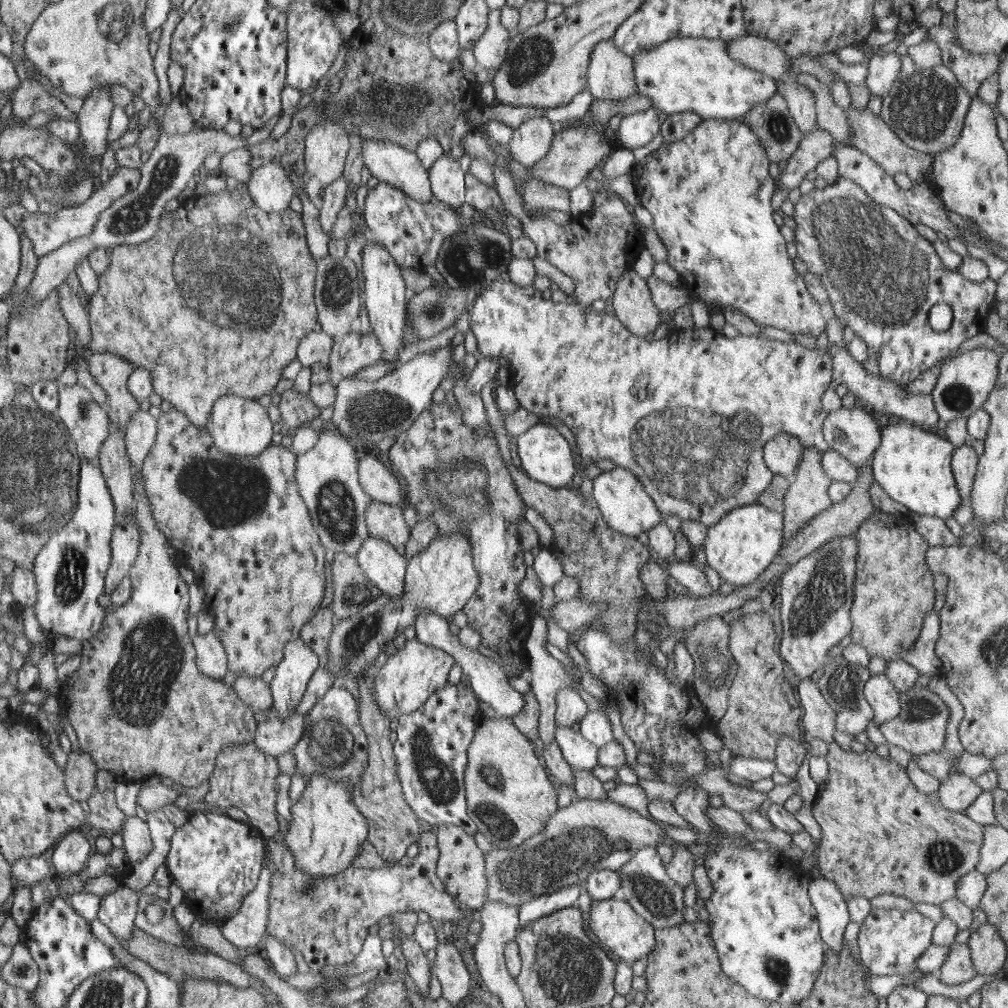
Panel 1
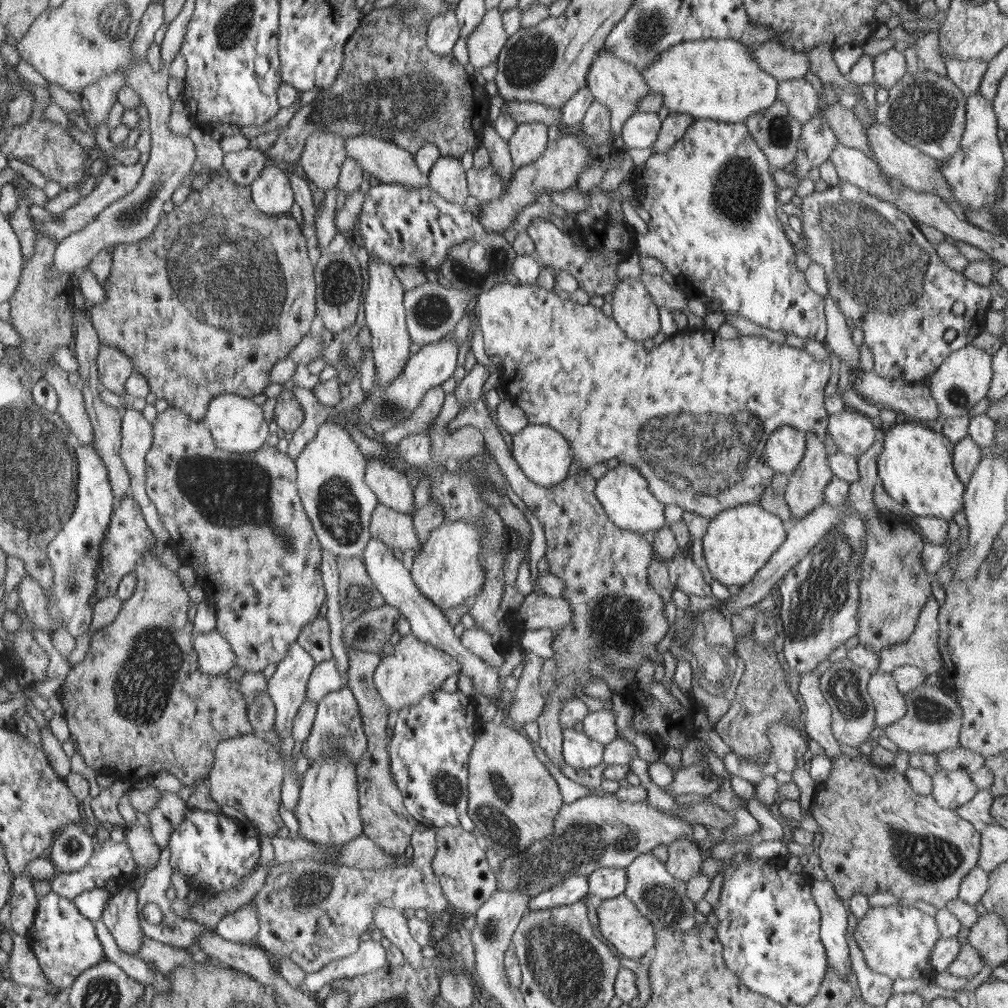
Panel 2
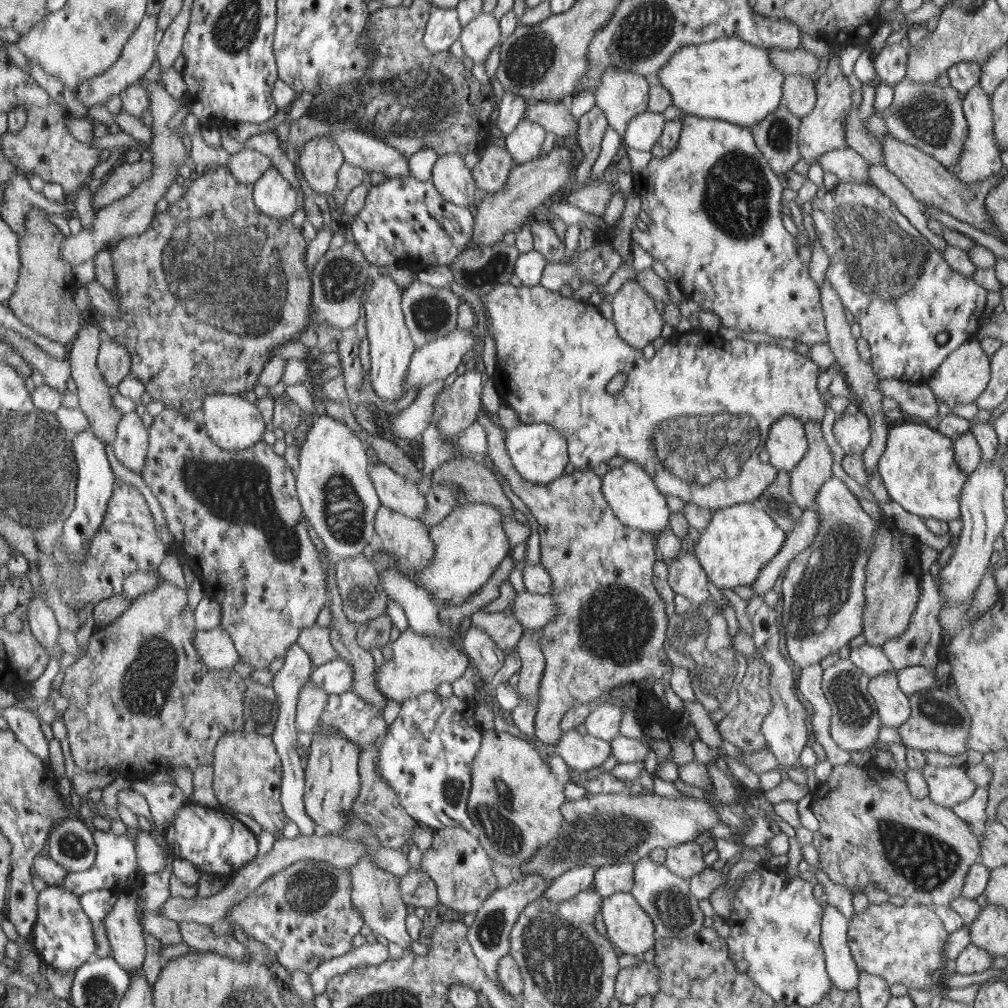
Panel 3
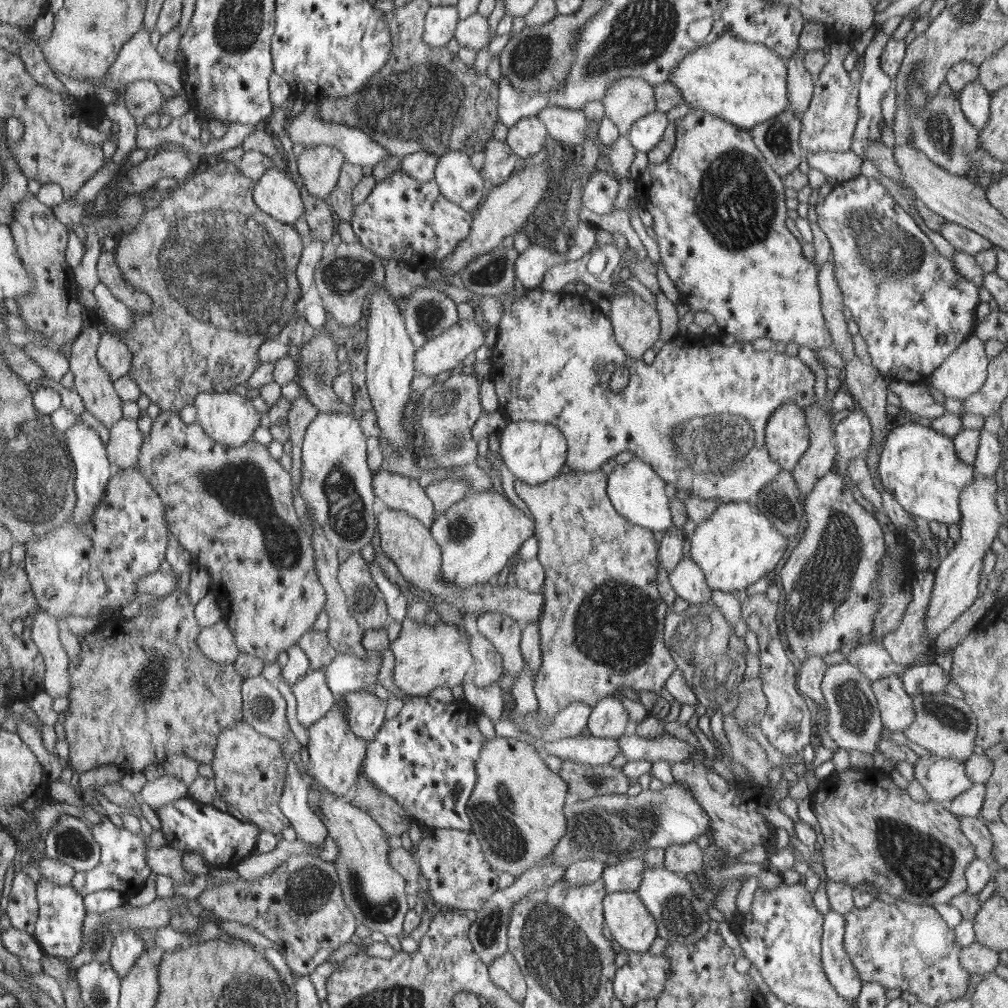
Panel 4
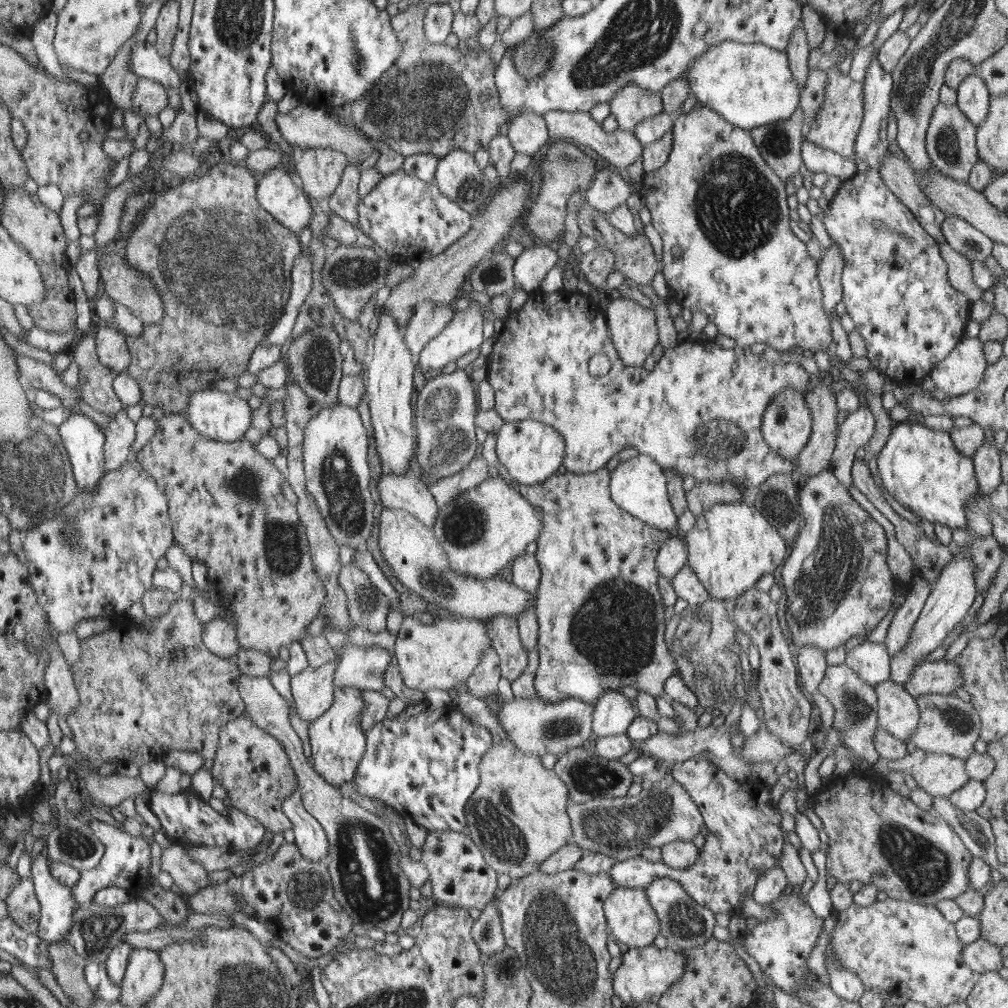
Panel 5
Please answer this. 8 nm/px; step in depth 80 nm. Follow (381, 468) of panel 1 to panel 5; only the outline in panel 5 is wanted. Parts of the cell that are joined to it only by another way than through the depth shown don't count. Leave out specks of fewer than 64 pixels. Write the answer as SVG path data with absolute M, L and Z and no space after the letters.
M388 473L378 478L376 488L386 509L401 509L430 528L435 524L439 508L425 479L419 479L411 473Z

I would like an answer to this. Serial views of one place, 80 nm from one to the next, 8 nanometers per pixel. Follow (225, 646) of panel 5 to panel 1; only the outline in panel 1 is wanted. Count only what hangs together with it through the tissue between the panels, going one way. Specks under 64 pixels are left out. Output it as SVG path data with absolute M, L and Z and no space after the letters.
M212 631L193 636L196 647L196 665L211 678L221 679L227 672L227 659L219 639Z

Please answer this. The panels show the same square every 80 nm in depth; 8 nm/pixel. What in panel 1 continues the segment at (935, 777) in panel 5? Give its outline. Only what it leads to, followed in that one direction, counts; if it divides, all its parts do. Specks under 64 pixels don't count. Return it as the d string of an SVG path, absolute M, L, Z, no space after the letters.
M952 770L947 778L939 781L934 795L946 810L962 813L982 791L974 784L974 780Z

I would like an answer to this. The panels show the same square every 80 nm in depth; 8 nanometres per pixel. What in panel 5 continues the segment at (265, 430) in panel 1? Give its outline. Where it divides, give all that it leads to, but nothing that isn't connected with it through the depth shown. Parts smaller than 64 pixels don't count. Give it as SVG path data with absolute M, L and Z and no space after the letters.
M213 388L198 390L191 394L186 408L187 422L193 430L216 442L233 443L235 440L243 440L245 430L251 424L251 410L247 401L235 396L235 393L221 392Z

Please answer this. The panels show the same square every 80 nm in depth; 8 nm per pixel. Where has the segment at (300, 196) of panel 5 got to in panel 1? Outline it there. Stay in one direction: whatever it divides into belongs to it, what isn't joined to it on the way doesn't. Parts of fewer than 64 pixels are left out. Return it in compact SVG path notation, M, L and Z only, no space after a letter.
M271 161L250 172L246 188L249 189L253 202L266 213L284 212L289 204L293 186L285 176L286 172L279 163Z

